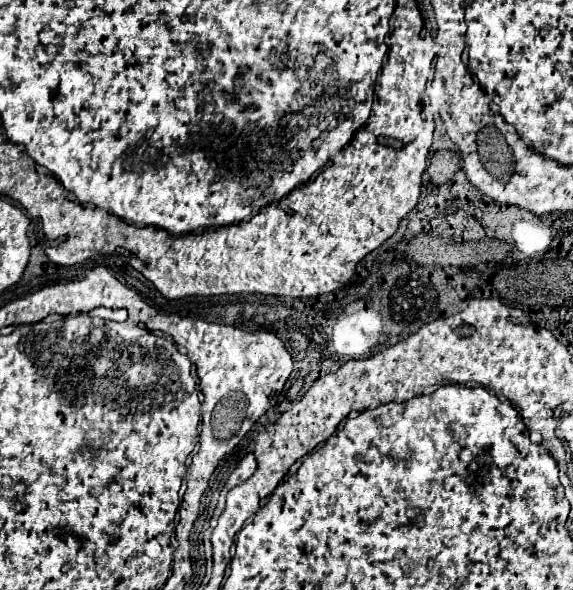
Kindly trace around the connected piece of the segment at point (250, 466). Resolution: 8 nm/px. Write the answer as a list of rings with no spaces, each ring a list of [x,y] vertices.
[[[246,454],[246,456],[242,458],[242,462],[238,464],[238,468],[230,474],[230,478],[228,478],[220,492],[220,506],[222,506],[222,508],[225,508],[226,497],[228,492],[232,490],[232,486],[240,486],[240,484],[246,482],[254,472],[256,472],[256,458],[254,458],[254,454]]]

